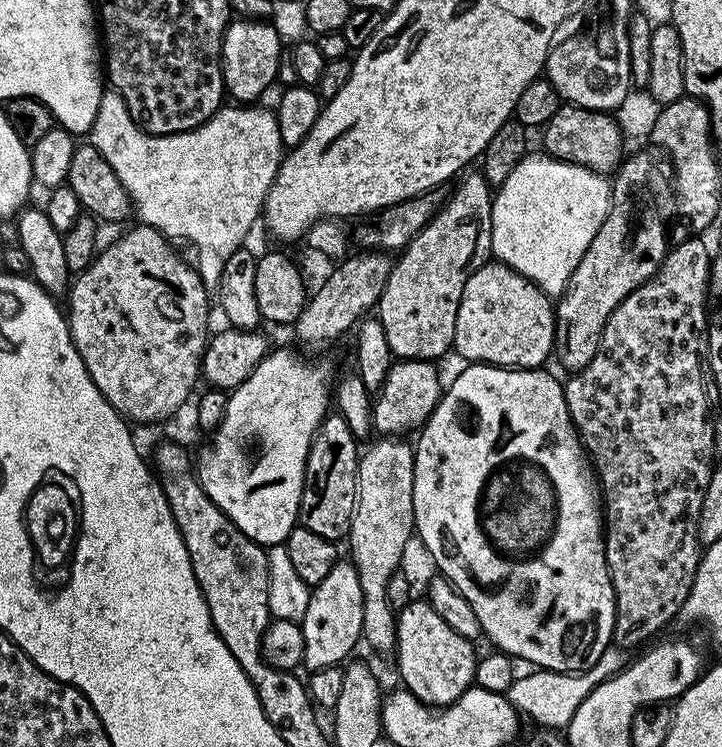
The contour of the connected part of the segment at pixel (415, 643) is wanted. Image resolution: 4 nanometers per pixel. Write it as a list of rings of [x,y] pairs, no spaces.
[[[416,598],[412,603],[399,609],[396,618],[396,652],[400,656],[400,680],[407,691],[412,692],[421,700],[433,708],[444,708],[452,704],[466,691],[473,687],[476,679],[476,662],[478,652],[475,652],[473,641],[462,638],[462,634],[454,634],[438,614],[428,605],[427,599]]]

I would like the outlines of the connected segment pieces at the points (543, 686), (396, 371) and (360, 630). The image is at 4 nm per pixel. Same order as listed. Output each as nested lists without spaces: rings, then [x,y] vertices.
[[[609,646],[602,658],[592,660],[583,672],[546,672],[543,670],[528,670],[525,674],[517,675],[516,680],[509,686],[506,693],[509,702],[516,708],[521,717],[533,720],[533,725],[544,730],[567,729],[570,718],[578,711],[578,706],[586,702],[586,698],[602,682],[606,682],[626,666],[625,653],[615,646]]]
[[[397,359],[392,368],[386,374],[386,382],[380,387],[379,392],[375,393],[372,402],[372,426],[380,434],[408,434],[413,430],[423,428],[425,422],[432,416],[432,411],[436,409],[442,395],[442,383],[440,376],[436,373],[437,365],[431,360],[401,360]]]
[[[337,559],[334,570],[322,578],[310,591],[310,602],[306,606],[306,614],[302,621],[304,629],[304,662],[303,667],[309,673],[317,672],[326,666],[340,666],[349,659],[348,655],[361,643],[364,634],[364,599],[362,598],[362,582],[358,580],[358,570],[351,559]]]

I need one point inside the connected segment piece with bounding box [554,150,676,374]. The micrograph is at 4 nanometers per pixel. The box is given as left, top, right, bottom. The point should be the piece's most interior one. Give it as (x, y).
(629, 249)

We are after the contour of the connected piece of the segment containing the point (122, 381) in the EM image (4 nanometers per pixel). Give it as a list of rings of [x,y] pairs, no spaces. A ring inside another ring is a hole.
[[[135,227],[130,229],[125,236],[118,237],[105,252],[103,249],[89,263],[88,267],[71,281],[70,291],[66,296],[66,301],[68,300],[66,319],[74,346],[82,358],[82,362],[94,382],[94,386],[98,386],[98,390],[102,390],[102,394],[110,402],[110,406],[114,406],[116,412],[119,412],[121,416],[132,422],[163,422],[178,410],[178,406],[189,400],[193,395],[192,387],[195,386],[196,379],[198,381],[201,379],[204,349],[208,347],[210,339],[210,333],[207,328],[207,312],[210,305],[210,299],[208,299],[209,289],[204,286],[195,286],[196,288],[160,288],[164,284],[164,280],[160,276],[172,276],[175,272],[182,271],[184,264],[176,257],[175,250],[171,248],[173,245],[157,228]]]

